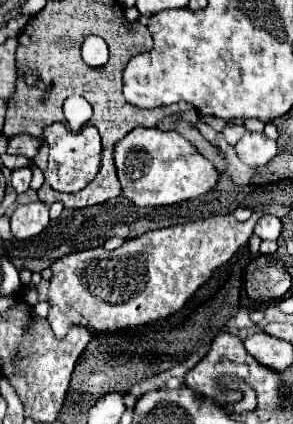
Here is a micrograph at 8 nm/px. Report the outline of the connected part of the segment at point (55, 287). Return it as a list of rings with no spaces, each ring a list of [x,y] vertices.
[[[255,211],[245,223],[237,223],[231,213],[215,215],[203,221],[149,231],[147,235],[127,239],[115,251],[97,247],[57,259],[51,265],[51,309],[47,317],[55,337],[63,339],[73,325],[95,333],[133,329],[169,317],[209,281],[219,265],[227,263],[249,241],[253,225],[261,215]]]

